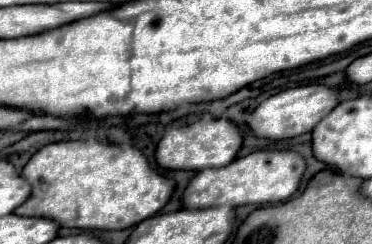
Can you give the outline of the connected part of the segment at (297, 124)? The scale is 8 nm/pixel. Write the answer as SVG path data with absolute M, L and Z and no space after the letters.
M311 83L311 85L299 85L293 89L285 89L269 99L265 99L251 115L249 127L255 135L267 137L267 139L289 139L297 137L301 133L311 131L325 115L333 111L333 107L339 105L339 89Z

